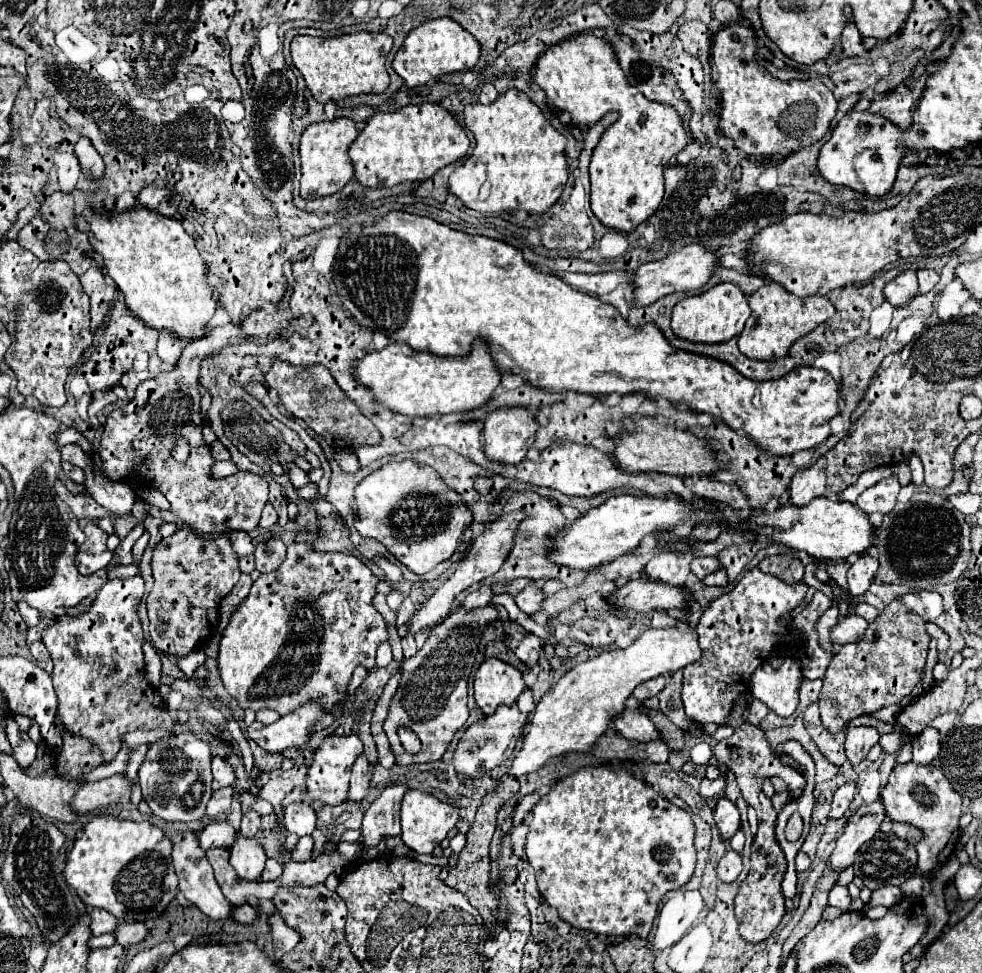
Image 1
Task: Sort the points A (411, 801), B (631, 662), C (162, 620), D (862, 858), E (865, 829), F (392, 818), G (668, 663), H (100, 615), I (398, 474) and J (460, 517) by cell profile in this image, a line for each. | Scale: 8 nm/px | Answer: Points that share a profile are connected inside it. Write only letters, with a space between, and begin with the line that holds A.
A
B G
C
D
E
F
H
I J

